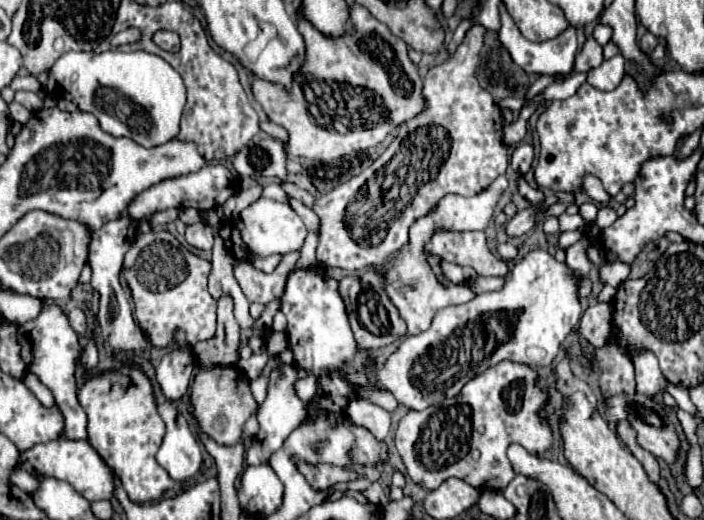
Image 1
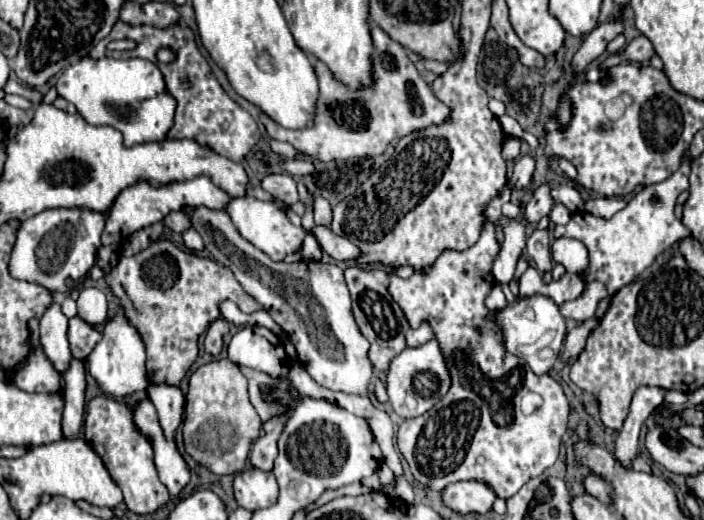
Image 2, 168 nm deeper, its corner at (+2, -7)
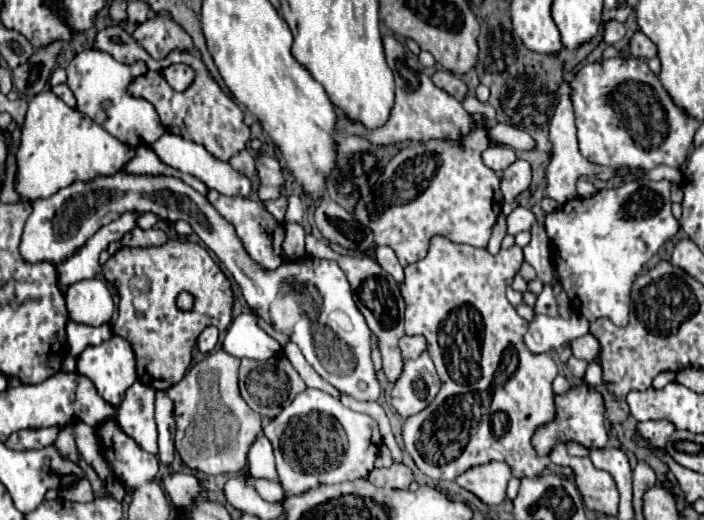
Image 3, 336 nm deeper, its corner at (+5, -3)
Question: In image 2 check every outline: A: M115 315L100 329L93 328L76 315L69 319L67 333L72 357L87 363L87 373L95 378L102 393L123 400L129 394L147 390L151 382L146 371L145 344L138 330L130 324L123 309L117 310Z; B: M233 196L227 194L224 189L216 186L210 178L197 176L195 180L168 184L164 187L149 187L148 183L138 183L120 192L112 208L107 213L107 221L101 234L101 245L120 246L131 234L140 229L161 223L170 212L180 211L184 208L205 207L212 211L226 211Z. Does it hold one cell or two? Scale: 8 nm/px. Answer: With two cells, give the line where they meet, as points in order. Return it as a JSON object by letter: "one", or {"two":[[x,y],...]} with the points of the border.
{"A":{"two":[[100,329],[100,338],[87,356],[86,361]]},"B":"one"}

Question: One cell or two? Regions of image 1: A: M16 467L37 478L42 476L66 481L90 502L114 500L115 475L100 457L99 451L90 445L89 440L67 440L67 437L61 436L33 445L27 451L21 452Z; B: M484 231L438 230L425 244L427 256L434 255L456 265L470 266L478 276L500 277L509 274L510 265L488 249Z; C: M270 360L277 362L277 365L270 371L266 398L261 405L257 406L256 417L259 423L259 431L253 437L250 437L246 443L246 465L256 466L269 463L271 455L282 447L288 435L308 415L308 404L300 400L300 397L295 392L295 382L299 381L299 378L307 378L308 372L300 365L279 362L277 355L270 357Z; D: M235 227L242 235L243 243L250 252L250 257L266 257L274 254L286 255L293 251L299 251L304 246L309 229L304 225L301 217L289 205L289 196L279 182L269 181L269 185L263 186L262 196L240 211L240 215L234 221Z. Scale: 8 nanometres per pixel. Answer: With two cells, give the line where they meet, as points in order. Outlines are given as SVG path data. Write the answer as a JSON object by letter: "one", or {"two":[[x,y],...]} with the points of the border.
{"A":"one","B":"one","C":"one","D":{"two":[[262,196],[275,200],[288,204]]}}

